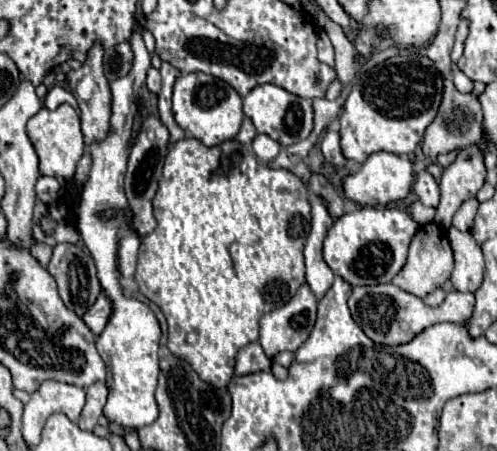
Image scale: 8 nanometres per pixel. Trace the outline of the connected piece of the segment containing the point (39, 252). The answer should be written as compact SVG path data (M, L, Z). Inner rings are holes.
M35 239L35 243L33 243L33 247L31 247L31 255L33 255L43 267L49 263L51 251L53 251L51 245L47 245L47 243L43 243L43 241L37 241L37 239Z

